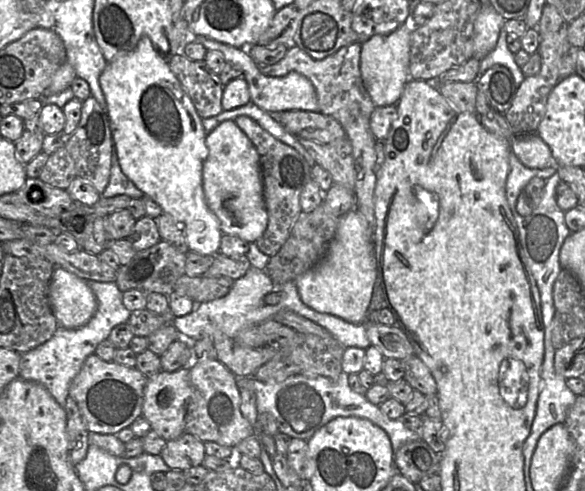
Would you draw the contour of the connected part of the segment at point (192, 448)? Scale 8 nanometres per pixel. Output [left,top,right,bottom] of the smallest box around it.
[160,433,207,472]

